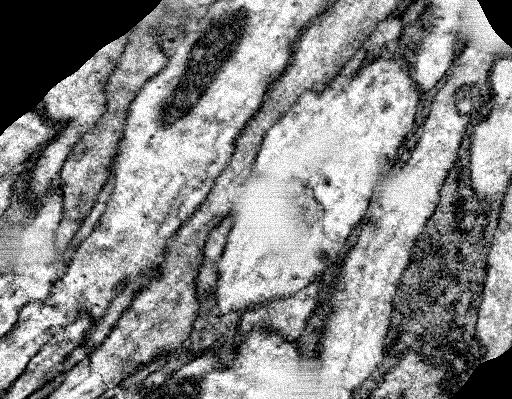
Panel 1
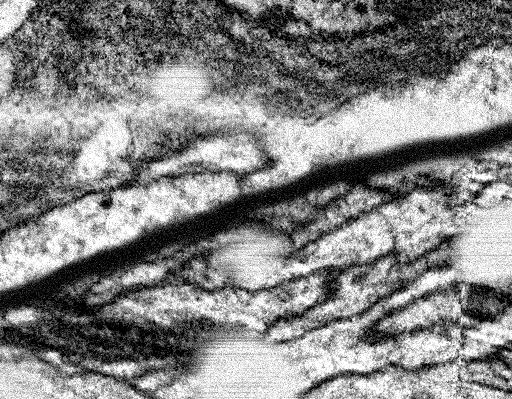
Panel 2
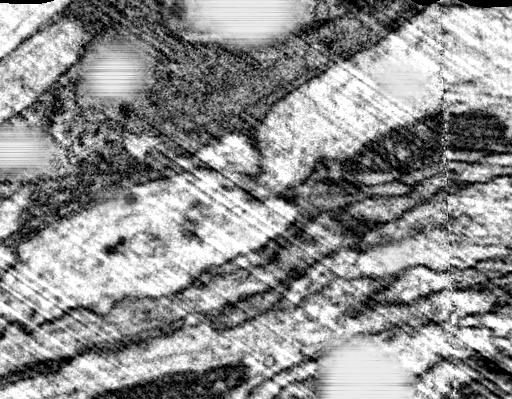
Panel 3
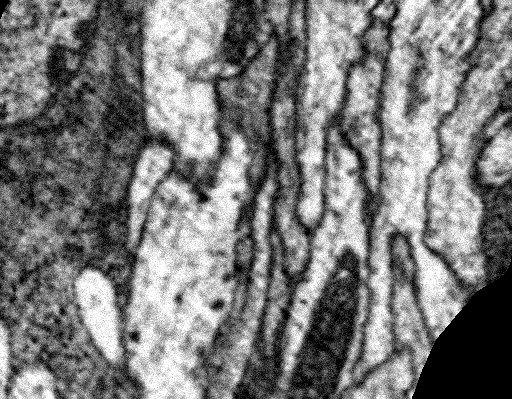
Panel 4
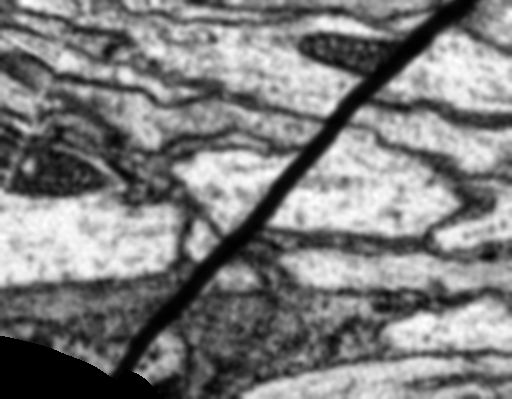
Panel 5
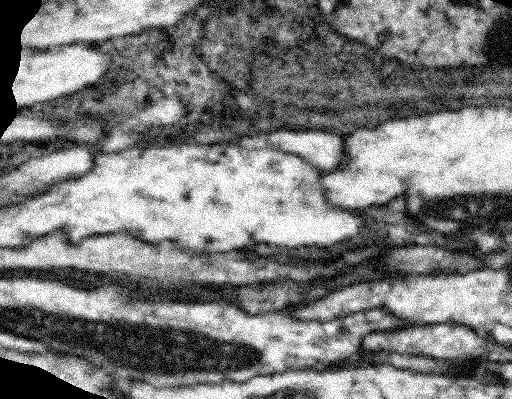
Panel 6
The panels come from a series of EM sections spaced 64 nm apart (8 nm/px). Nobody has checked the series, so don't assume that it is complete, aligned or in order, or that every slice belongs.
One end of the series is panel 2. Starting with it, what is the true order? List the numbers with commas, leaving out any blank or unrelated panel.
2, 4, 6, 3, 5, 1

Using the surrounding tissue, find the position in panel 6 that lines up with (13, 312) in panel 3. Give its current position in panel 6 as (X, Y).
(72, 212)

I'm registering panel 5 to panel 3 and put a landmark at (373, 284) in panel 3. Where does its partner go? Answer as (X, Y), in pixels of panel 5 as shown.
(140, 61)

